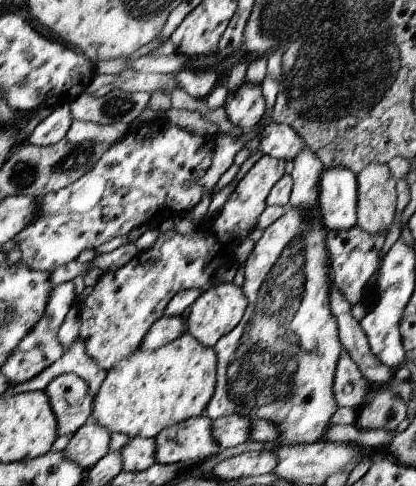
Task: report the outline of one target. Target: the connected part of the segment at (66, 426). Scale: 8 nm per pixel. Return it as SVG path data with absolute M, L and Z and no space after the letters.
M77 374L57 376L46 386L58 421L58 436L76 434L93 414L92 392Z

